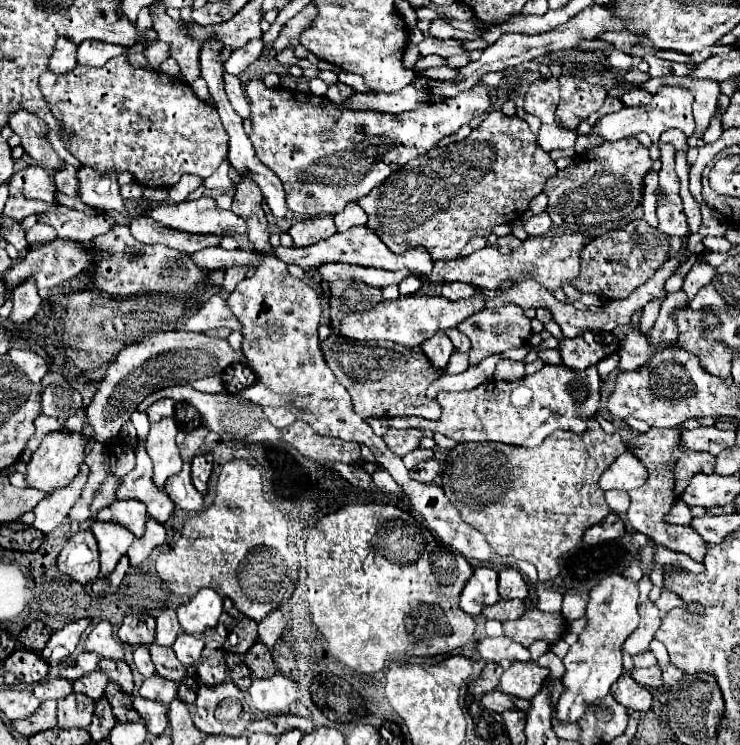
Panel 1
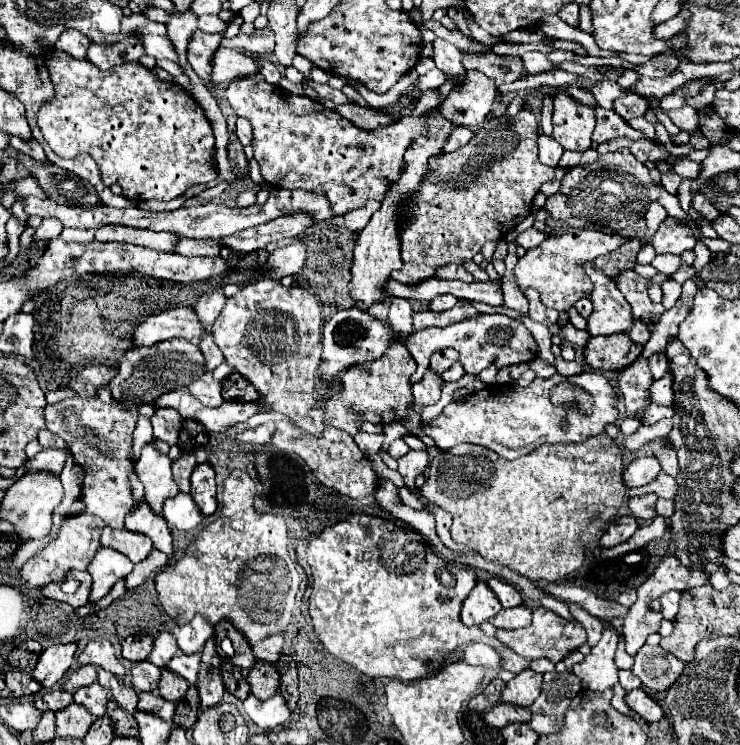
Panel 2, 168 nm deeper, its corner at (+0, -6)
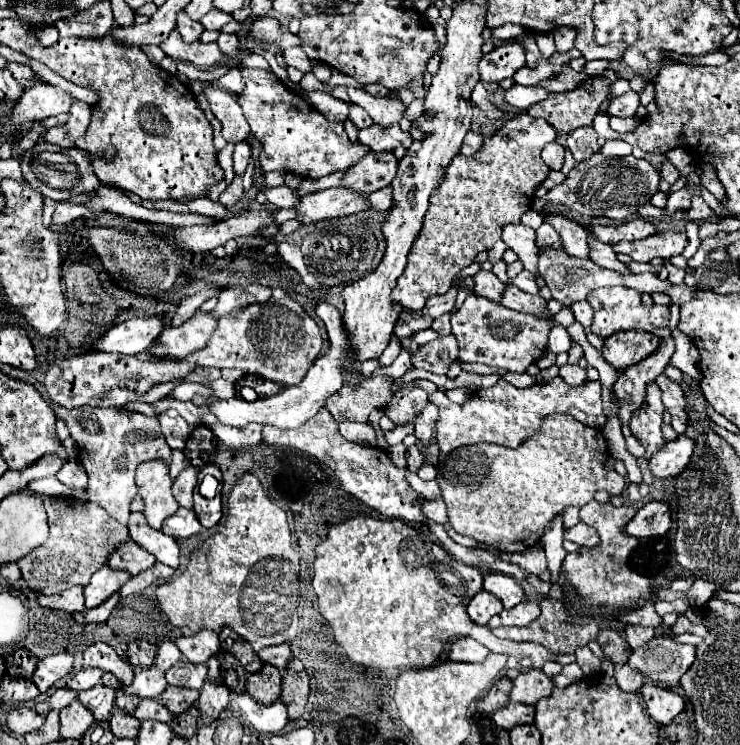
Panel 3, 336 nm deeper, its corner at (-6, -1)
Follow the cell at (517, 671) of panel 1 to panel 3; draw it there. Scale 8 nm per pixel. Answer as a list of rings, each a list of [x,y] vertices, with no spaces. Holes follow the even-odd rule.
[[[531,669],[527,673],[519,673],[513,681],[511,701],[535,705],[541,697],[549,697],[553,691],[551,679],[541,669]]]

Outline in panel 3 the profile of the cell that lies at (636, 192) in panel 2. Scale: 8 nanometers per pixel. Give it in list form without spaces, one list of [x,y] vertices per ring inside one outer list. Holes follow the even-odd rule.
[[[595,153],[591,159],[577,163],[565,183],[547,191],[545,197],[533,201],[535,211],[543,211],[547,203],[567,205],[583,217],[609,217],[615,221],[625,221],[637,217],[637,209],[651,201],[651,197],[659,191],[661,173],[655,165],[645,159],[635,159],[633,155],[625,157],[605,157],[603,153]]]

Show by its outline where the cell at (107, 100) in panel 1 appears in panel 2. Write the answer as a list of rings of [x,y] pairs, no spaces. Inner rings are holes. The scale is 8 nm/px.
[[[53,50],[45,58],[55,98],[39,110],[37,122],[43,138],[51,150],[61,158],[73,158],[77,154],[91,154],[99,164],[103,184],[119,184],[123,196],[129,200],[173,200],[181,196],[193,184],[207,184],[217,174],[209,160],[213,156],[213,130],[201,106],[175,82],[159,80],[151,70],[139,62],[127,62],[113,70],[99,70],[87,58],[73,58],[67,52]]]

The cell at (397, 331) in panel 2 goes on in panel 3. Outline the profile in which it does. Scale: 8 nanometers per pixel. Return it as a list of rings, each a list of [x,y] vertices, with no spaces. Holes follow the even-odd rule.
[[[391,333],[391,341],[389,341],[387,349],[385,349],[385,351],[383,351],[383,355],[379,357],[381,365],[389,365],[389,363],[393,363],[393,359],[395,359],[395,357],[401,353],[401,349],[403,349],[401,339],[399,339],[397,335],[393,335],[393,333]]]

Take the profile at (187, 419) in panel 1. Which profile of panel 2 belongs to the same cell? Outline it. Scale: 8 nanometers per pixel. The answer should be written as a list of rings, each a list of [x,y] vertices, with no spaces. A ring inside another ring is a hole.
[[[185,420],[183,428],[181,428],[181,436],[179,436],[179,448],[185,452],[195,452],[197,448],[201,448],[203,444],[209,442],[209,432],[205,430],[203,424],[195,422],[195,420]]]

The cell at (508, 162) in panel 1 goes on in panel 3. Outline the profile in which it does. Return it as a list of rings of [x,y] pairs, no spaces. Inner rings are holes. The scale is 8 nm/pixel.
[[[517,113],[493,135],[485,137],[483,147],[471,155],[457,155],[453,167],[439,191],[431,197],[431,207],[417,241],[407,257],[407,267],[397,279],[393,299],[407,309],[421,311],[431,295],[443,295],[451,287],[453,277],[473,263],[477,253],[491,249],[507,223],[521,223],[521,215],[531,209],[537,185],[541,185],[549,167],[541,159],[547,143],[555,141],[555,129],[543,119]]]

